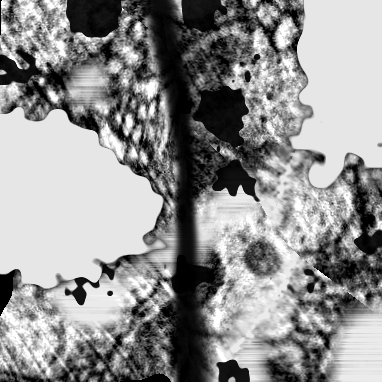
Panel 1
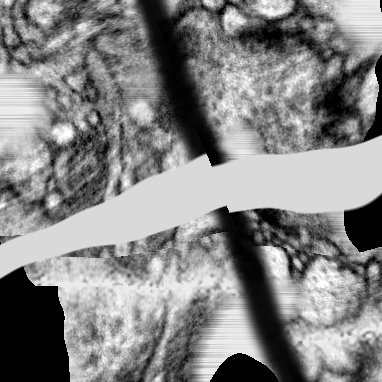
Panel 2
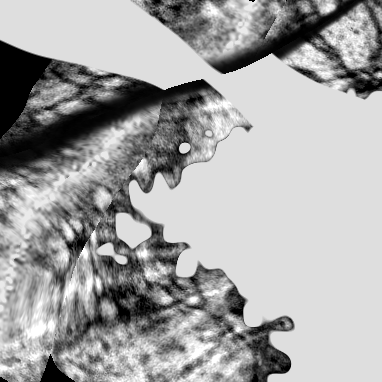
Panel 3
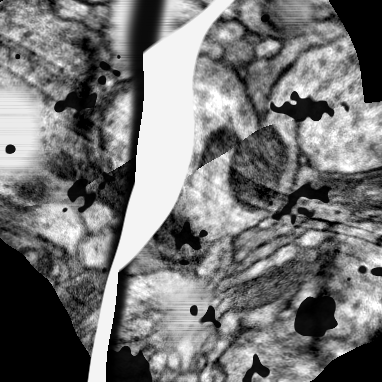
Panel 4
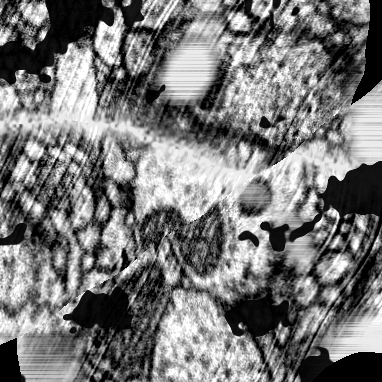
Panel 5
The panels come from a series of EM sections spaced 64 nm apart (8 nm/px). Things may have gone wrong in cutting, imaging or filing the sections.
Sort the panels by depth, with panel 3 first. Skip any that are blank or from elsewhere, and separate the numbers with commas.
3, 1, 2, 4, 5

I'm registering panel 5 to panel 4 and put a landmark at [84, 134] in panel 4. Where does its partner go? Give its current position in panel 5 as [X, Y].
[222, 134]

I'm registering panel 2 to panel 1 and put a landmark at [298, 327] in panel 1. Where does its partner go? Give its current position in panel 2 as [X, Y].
[327, 365]

